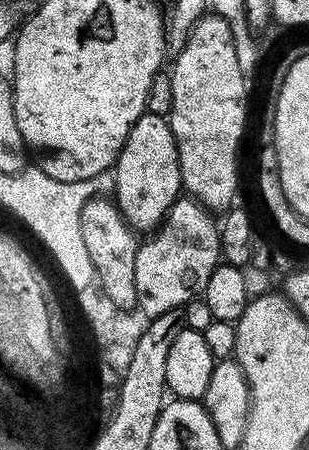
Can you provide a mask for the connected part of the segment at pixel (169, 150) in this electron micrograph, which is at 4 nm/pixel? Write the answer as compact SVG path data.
M145 113L137 120L115 161L113 174L113 202L118 205L119 212L123 214L131 230L136 233L154 231L176 199L180 198L183 185L177 145L171 124L164 116Z

